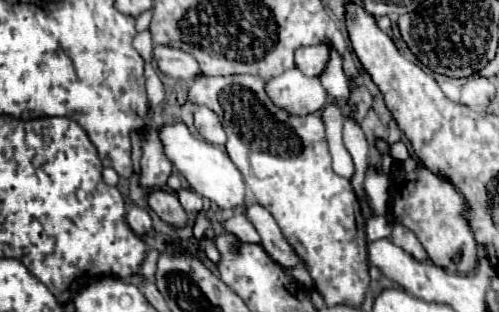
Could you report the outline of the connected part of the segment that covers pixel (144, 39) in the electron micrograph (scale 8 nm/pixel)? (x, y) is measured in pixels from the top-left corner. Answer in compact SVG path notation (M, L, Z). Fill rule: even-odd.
M142 31L142 33L138 33L138 35L134 37L132 45L134 45L134 49L140 53L140 57L142 57L146 63L152 61L152 47L154 47L154 45L152 45L150 31Z

